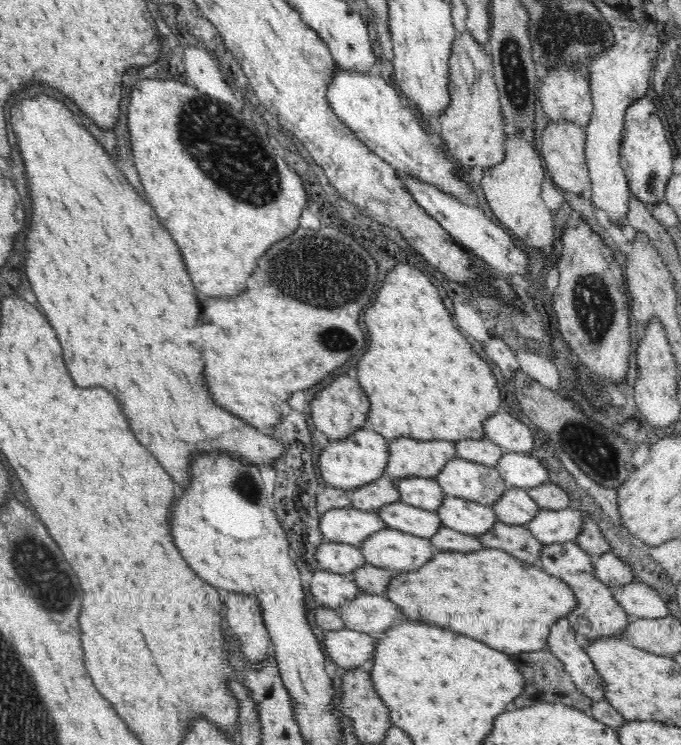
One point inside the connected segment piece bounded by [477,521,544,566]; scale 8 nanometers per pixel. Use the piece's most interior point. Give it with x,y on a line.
517,540

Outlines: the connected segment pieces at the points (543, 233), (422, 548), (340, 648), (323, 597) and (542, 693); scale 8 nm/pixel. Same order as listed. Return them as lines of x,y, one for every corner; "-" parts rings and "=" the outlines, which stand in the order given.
516,132
505,134
504,160
492,168
483,171
481,187
494,216
508,228
524,246
540,252
542,256
552,254
554,225
550,209
542,199
541,186
544,182
544,165
534,147
531,135
=
382,529
359,544
365,562
392,572
419,569
436,552
430,539
396,529
=
342,629
325,631
324,648
326,654
341,668
353,669
369,667
373,664
376,636
=
319,568
312,574
310,592
316,605
336,610
352,600
360,590
351,575
=
549,650
518,653
516,656
511,655
510,657
515,662
517,669
524,675
524,679
526,679
524,692
512,702
514,708
535,706
539,703
561,703
582,712
588,712
592,708
593,700
576,689
574,681
563,667
563,662

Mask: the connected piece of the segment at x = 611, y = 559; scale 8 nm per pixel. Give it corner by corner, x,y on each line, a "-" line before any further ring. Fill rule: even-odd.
604,553
592,559
595,577
612,589
634,581
634,575
632,575
628,562
616,557
614,553

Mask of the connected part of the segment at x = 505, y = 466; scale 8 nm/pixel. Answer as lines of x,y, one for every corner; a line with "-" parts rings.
504,453
494,467
508,487
527,490
550,482
546,468
530,453

